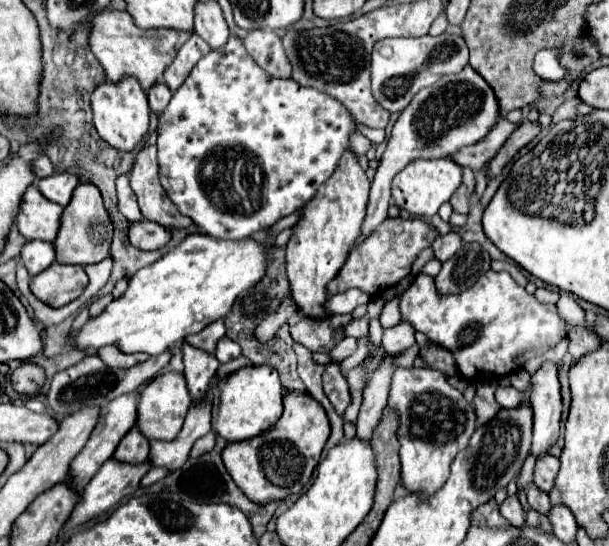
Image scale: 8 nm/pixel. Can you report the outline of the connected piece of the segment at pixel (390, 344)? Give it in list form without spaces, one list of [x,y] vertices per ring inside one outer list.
[[[402,321],[400,325],[386,329],[382,341],[384,341],[386,351],[390,355],[396,355],[396,353],[406,351],[408,347],[412,347],[416,343],[414,341],[414,329],[412,329],[412,325],[408,325],[408,321]]]

